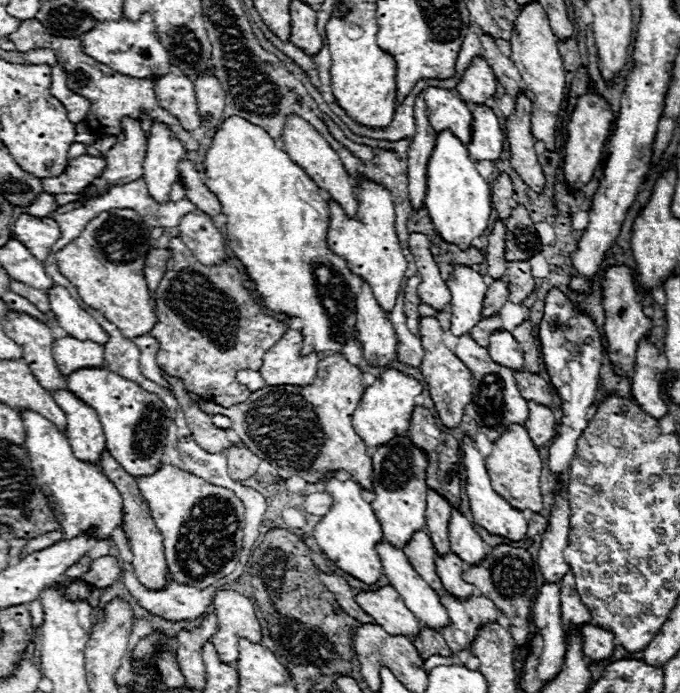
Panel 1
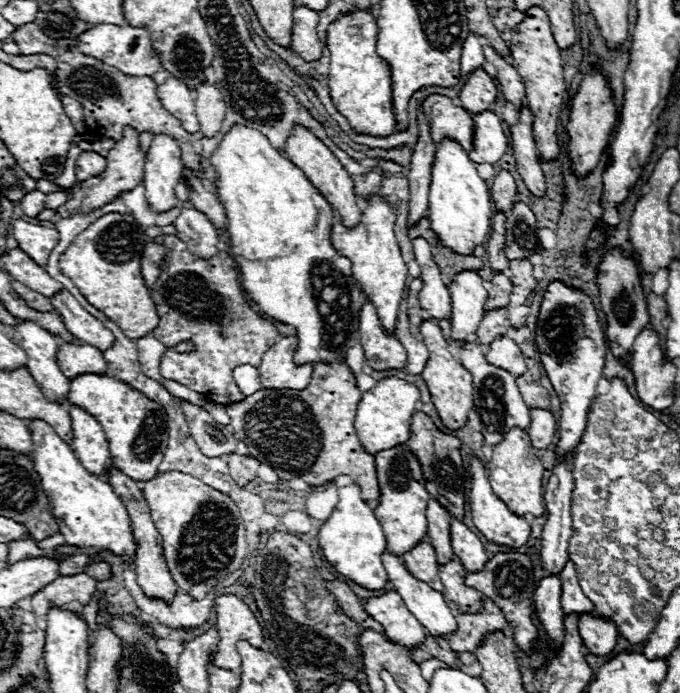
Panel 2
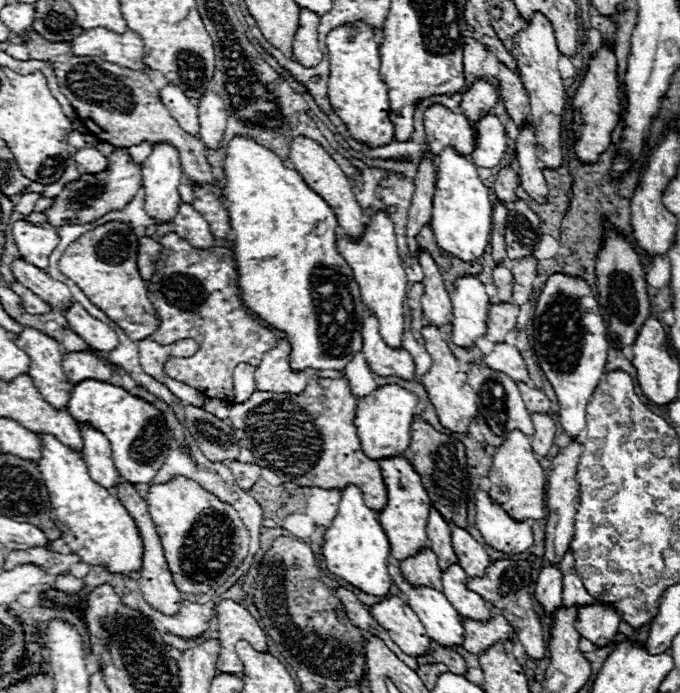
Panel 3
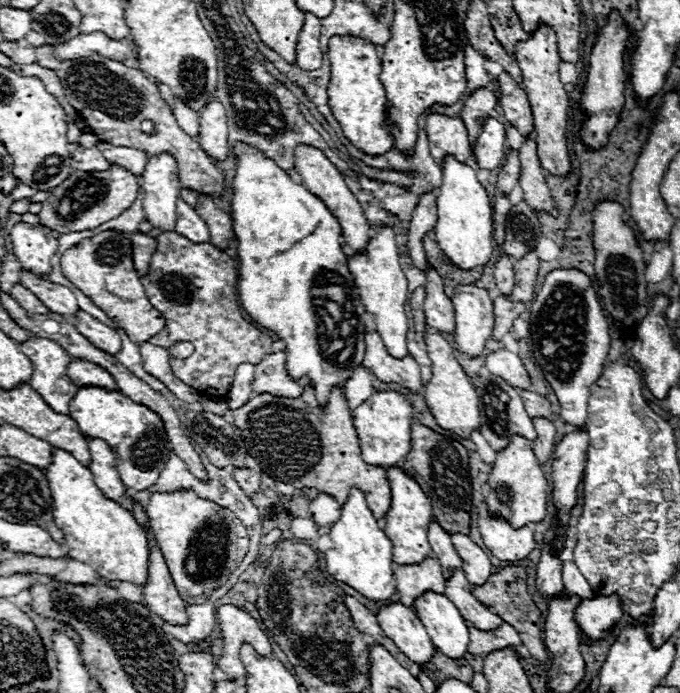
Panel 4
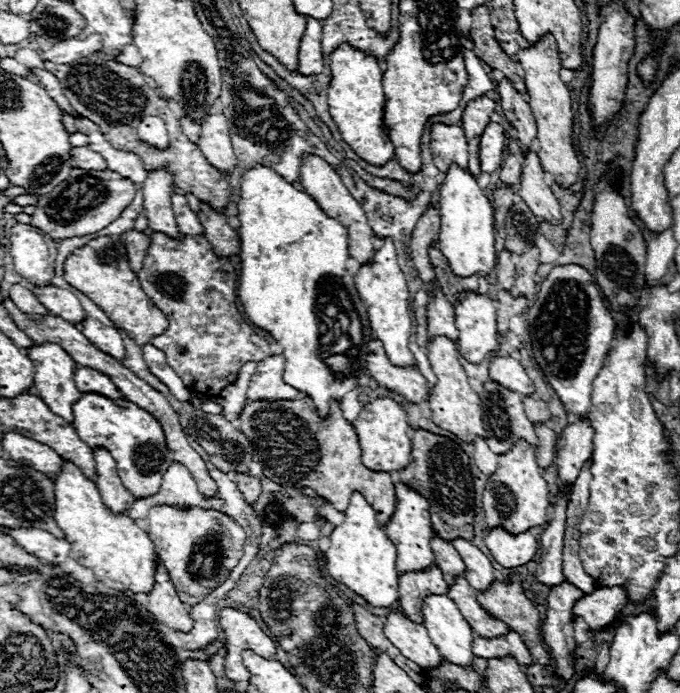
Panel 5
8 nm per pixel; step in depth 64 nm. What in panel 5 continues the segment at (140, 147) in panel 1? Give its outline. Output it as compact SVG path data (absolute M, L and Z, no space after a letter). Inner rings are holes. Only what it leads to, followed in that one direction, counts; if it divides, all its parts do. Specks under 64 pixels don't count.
M72 170L66 182L62 182L50 194L40 196L30 224L34 224L34 228L42 228L42 232L52 236L56 242L70 236L96 234L120 216L120 212L132 202L134 194L136 186L118 172Z

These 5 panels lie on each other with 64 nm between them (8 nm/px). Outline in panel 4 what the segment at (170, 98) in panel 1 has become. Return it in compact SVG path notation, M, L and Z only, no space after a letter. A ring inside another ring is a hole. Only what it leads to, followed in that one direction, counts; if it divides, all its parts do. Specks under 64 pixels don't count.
M178 104L176 108L172 108L172 112L174 112L174 116L176 116L176 120L178 120L178 124L180 124L180 128L188 134L188 136L198 136L198 130L200 130L200 122L198 122L198 114L194 112L194 110L190 110L186 104Z

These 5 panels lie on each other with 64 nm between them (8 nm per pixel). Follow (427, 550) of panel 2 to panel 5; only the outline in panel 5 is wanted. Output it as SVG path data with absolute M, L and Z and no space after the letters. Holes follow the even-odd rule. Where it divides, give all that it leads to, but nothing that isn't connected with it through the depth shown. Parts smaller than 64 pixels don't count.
M434 566L426 572L400 574L398 592L400 592L400 608L410 616L410 620L420 624L422 622L422 600L424 600L424 596L446 594L448 584L442 578L442 572Z

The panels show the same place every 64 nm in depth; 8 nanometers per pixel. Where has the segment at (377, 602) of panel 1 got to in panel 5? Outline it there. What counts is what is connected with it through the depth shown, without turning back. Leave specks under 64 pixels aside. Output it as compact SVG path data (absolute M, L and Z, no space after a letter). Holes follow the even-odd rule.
M392 610L390 616L384 622L386 638L406 656L408 660L414 660L420 668L428 670L434 668L434 664L442 662L440 652L428 638L428 632L422 624L410 622L402 610Z

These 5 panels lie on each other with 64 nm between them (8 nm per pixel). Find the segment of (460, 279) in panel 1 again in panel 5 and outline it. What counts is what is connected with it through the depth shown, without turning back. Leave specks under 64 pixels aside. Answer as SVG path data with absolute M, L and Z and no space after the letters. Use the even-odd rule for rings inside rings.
M464 294L456 304L456 328L460 332L456 348L472 364L484 362L500 348L496 302L488 296Z

